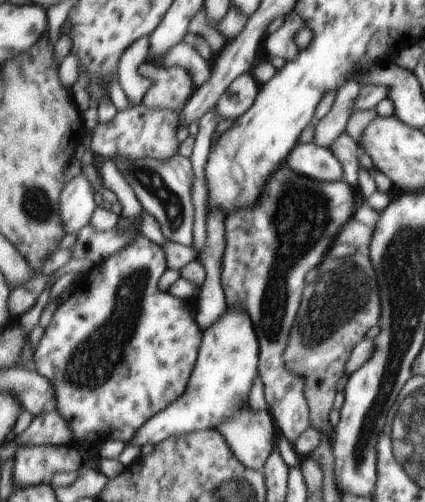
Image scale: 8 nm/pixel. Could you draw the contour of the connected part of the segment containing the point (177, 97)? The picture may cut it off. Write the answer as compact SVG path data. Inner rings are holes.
M142 61L140 75L150 79L152 83L143 103L150 109L172 109L181 112L196 93L192 77L181 66L161 68L151 62Z

